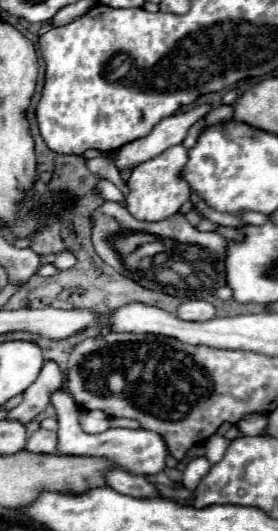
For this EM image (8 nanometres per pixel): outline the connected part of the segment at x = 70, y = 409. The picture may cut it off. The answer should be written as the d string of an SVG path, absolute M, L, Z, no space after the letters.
M57 390L51 394L51 404L57 410L57 420L59 420L59 430L57 430L57 454L67 454L67 456L105 456L113 460L119 468L125 468L129 472L137 472L143 476L157 474L165 468L165 458L167 458L167 448L165 442L161 440L159 434L149 432L149 430L127 430L127 428L109 428L101 434L87 434L81 430L79 420L77 420L77 404L73 402L71 394Z

